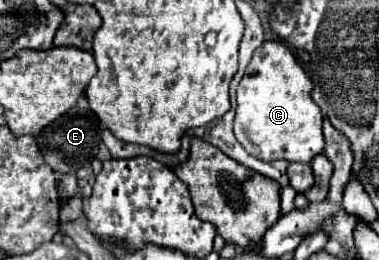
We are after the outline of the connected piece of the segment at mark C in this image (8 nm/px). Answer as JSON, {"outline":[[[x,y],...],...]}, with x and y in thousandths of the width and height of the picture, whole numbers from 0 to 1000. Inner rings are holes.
{"outline":[[[710,154],[694,162],[652,269],[646,292],[625,338],[625,446],[615,469],[620,523],[631,554],[673,608],[689,608],[699,623],[720,615],[757,615],[757,623],[821,623],[821,608],[842,585],[852,585],[858,538],[852,538],[852,438],[842,408],[821,377],[826,354],[826,315],[805,285],[805,269],[789,254],[768,192],[741,162],[741,154]]]}

